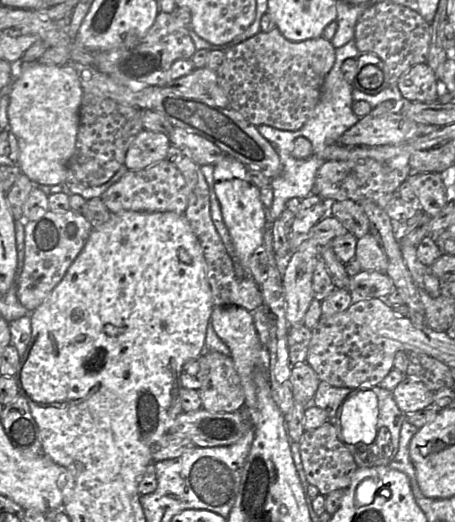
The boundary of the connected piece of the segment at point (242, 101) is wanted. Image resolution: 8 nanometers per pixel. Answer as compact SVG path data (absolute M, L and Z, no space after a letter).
M278 28L259 32L224 51L224 61L215 72L218 84L229 100L229 107L255 126L269 125L282 130L298 130L305 124L320 100L321 88L336 58L330 40L321 36L294 42L286 39Z

